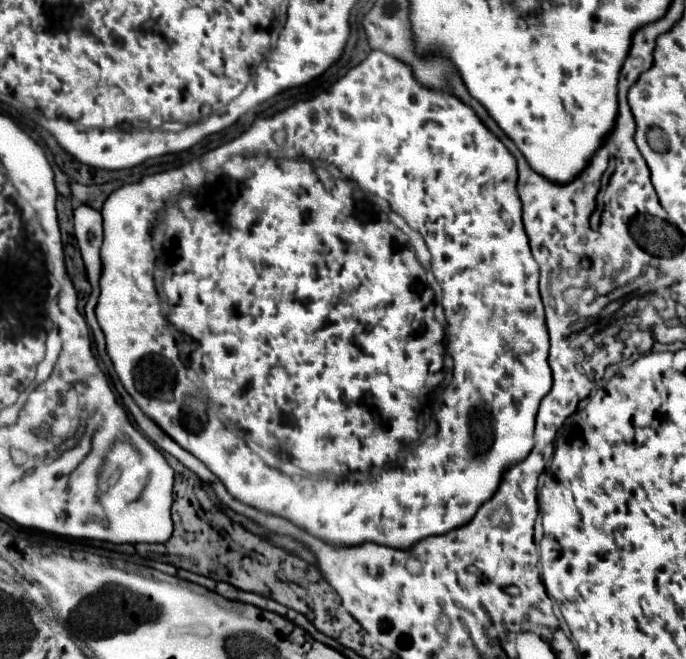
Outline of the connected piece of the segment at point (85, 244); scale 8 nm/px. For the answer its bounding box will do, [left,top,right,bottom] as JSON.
[74,205,104,357]

